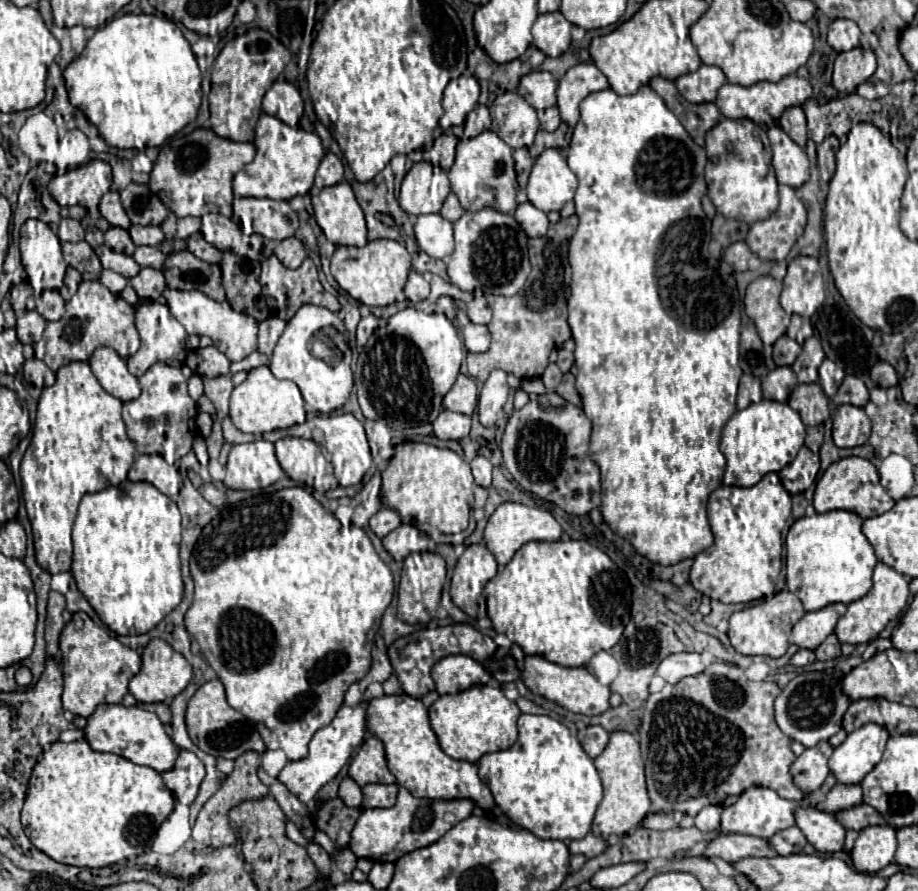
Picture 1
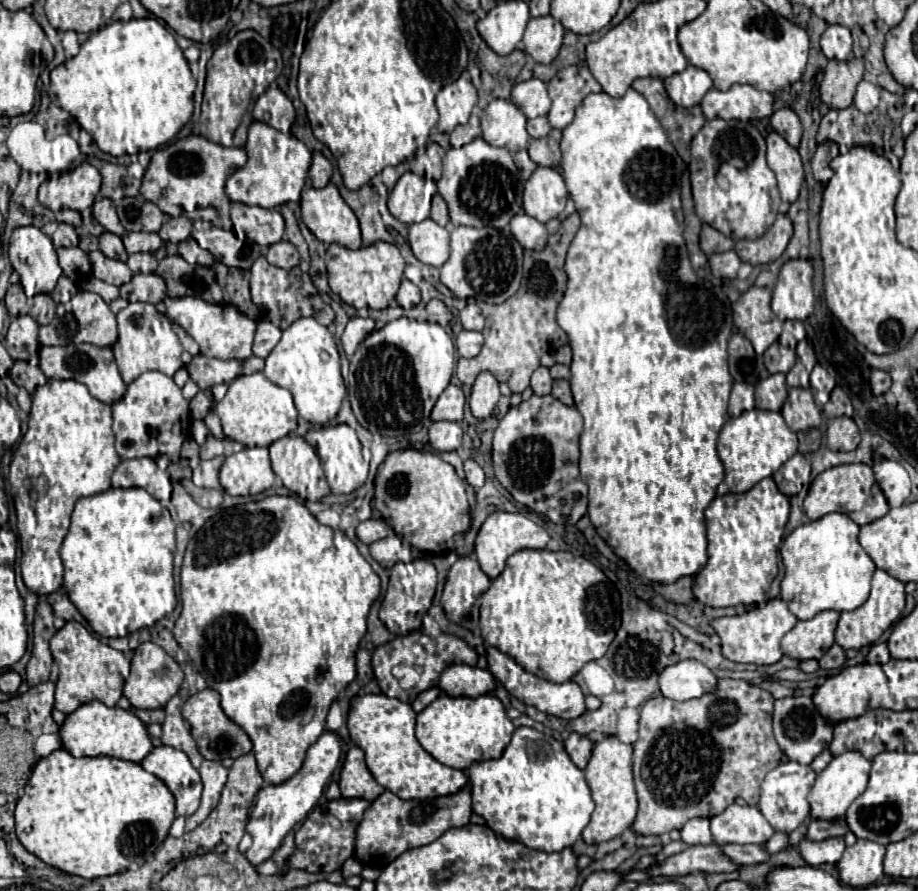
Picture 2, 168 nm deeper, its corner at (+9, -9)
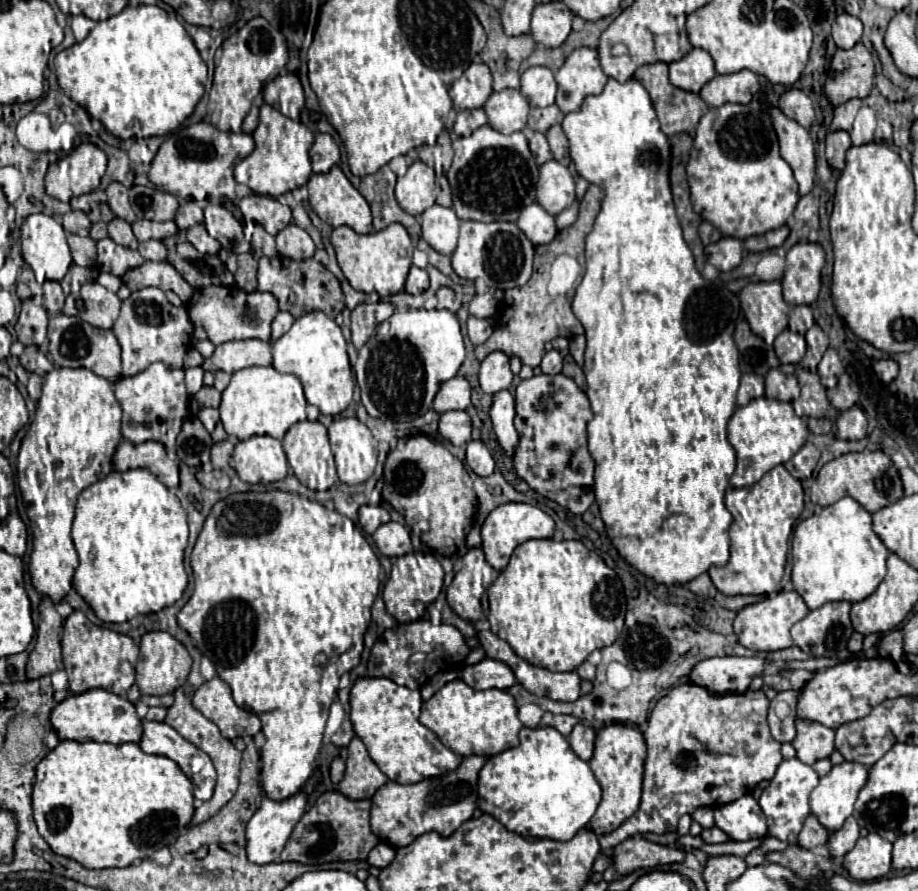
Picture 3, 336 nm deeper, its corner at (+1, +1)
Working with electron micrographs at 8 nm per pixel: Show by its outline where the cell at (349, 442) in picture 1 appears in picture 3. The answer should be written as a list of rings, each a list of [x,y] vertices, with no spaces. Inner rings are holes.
[[[356,417],[334,419],[328,425],[328,437],[340,481],[346,485],[364,483],[376,467],[376,447],[370,429]]]

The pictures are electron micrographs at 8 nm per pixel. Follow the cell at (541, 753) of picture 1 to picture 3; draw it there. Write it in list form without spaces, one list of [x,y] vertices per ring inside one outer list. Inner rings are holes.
[[[522,727],[520,745],[490,757],[482,767],[478,797],[478,807],[498,819],[508,831],[524,837],[568,841],[580,829],[584,829],[596,813],[602,799],[602,787],[598,785],[590,765],[572,751],[568,739],[562,733],[558,733],[554,727]]]

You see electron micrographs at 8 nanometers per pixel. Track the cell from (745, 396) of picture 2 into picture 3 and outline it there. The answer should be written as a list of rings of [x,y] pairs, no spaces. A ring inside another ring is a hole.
[[[745,373],[741,377],[736,404],[739,407],[746,406],[748,401],[764,396],[764,392],[764,378],[755,373]]]

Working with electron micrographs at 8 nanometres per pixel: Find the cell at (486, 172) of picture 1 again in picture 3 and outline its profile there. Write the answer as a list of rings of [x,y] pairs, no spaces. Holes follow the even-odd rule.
[[[490,125],[454,141],[454,161],[446,177],[452,187],[452,209],[460,219],[516,221],[520,211],[536,201],[538,165],[522,131],[502,135]]]

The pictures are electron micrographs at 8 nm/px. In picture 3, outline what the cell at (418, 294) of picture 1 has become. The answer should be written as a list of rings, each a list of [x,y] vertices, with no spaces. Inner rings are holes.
[[[410,267],[410,273],[408,273],[408,279],[406,279],[406,285],[404,285],[404,291],[410,293],[410,295],[420,295],[428,289],[430,281],[428,281],[428,273],[424,269],[418,269],[418,267]]]

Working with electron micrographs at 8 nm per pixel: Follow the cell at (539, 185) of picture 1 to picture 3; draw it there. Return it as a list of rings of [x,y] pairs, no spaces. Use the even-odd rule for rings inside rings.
[[[550,159],[540,167],[536,201],[546,211],[550,211],[550,215],[558,215],[562,209],[574,203],[574,177],[568,167],[564,167],[556,159]]]

